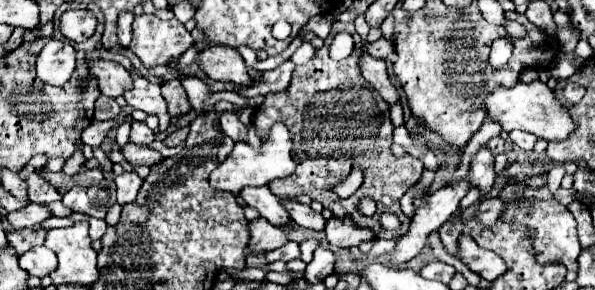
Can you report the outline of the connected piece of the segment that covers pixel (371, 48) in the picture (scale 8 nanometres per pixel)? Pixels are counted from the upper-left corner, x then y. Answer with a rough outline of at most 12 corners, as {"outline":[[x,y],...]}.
{"outline":[[386,38],[368,44],[372,58],[390,58],[394,46]]}

